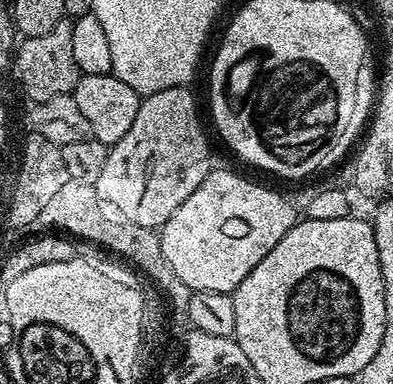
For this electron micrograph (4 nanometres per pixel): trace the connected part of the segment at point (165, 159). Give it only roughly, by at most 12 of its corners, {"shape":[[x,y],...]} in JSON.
{"shape":[[192,87],[148,93],[97,196],[157,230],[214,167]]}

